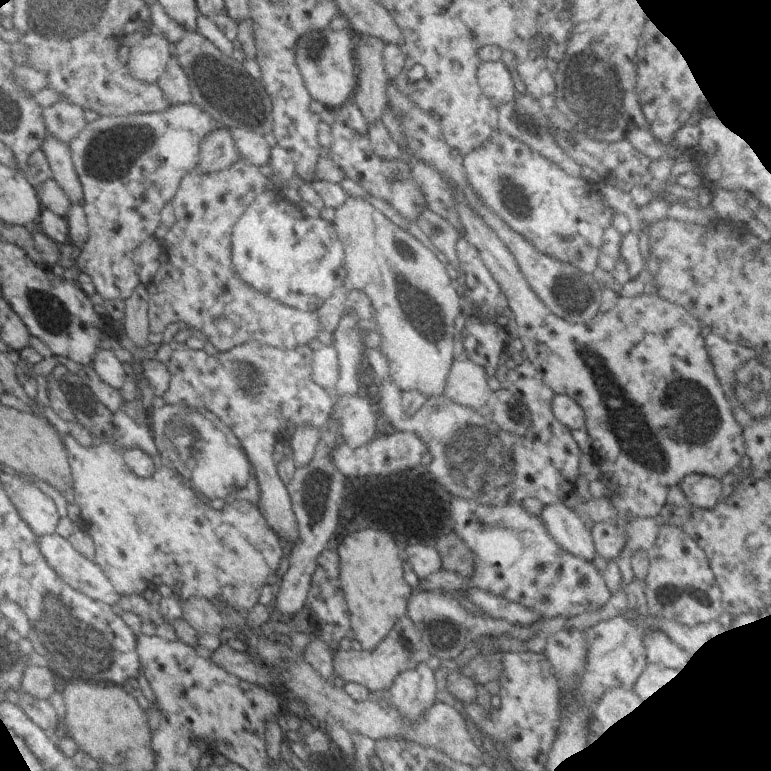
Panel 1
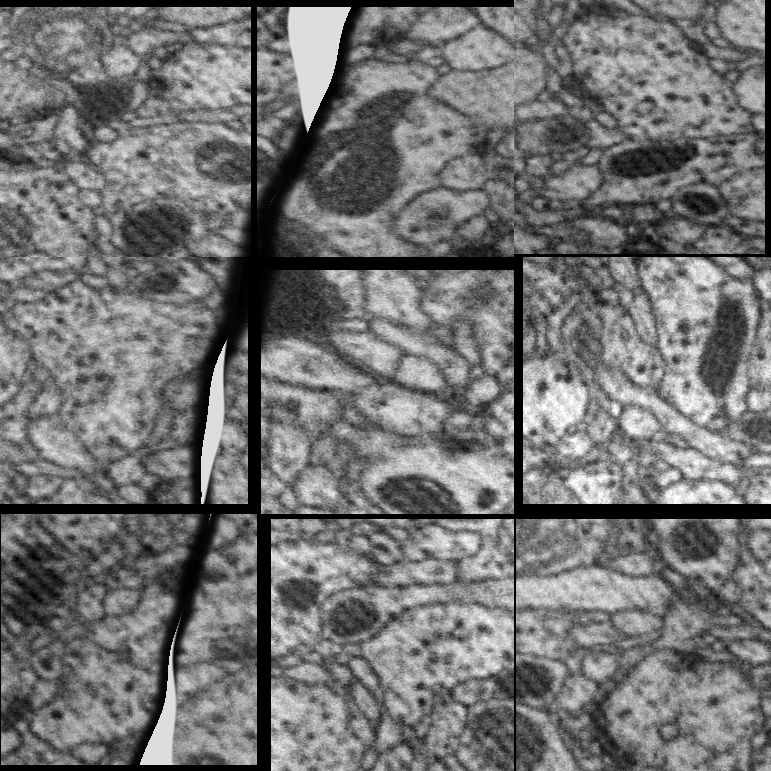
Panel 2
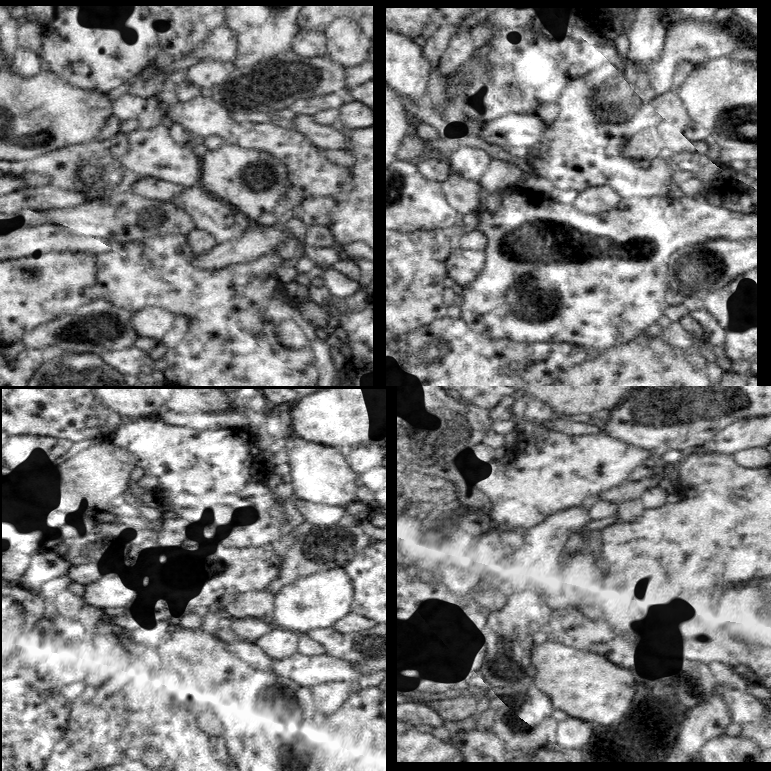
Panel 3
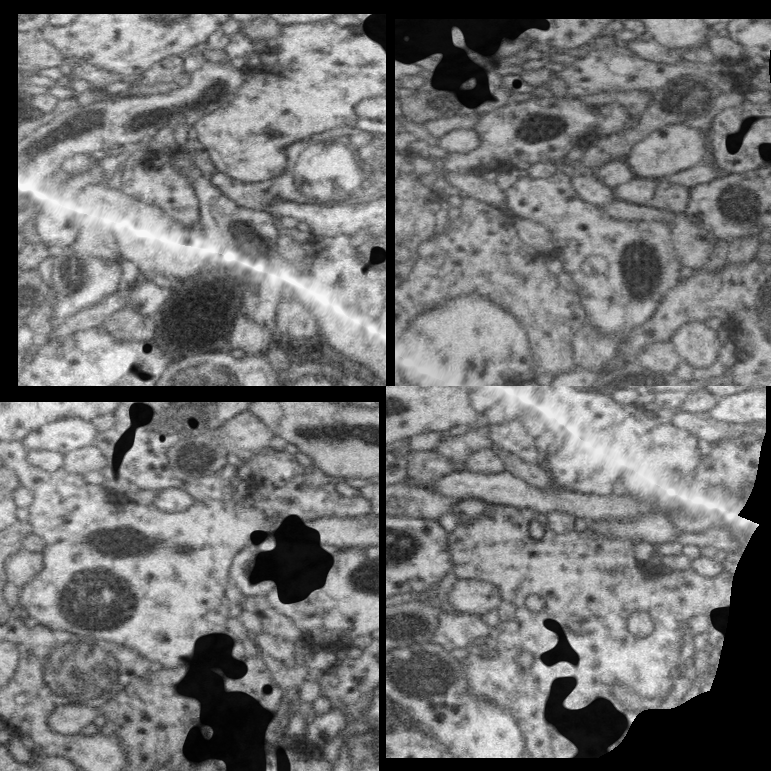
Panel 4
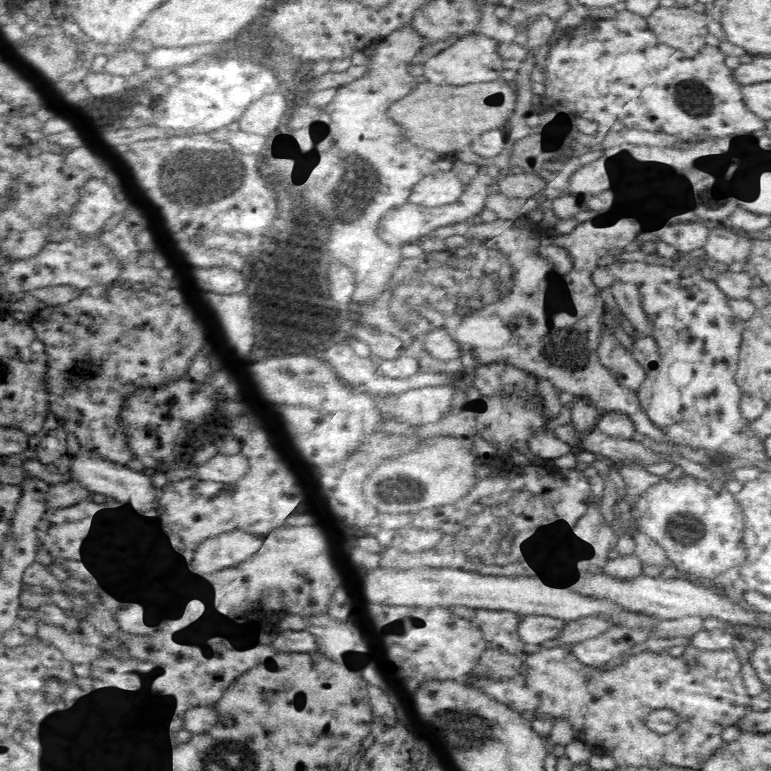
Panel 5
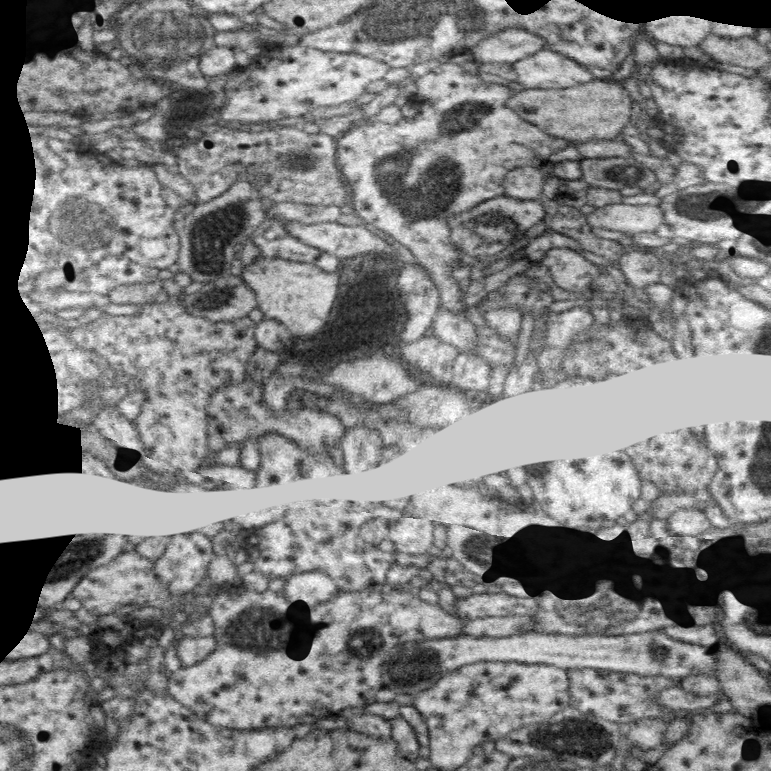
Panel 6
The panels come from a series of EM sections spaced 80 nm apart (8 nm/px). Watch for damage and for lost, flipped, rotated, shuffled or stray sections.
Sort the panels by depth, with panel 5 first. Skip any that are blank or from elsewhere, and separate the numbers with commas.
5, 2, 6, 3, 1, 4

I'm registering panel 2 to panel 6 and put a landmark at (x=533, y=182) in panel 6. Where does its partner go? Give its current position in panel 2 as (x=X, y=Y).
(x=471, y=168)

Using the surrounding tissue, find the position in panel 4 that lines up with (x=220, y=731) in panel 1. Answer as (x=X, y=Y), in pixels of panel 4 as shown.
(x=112, y=27)

